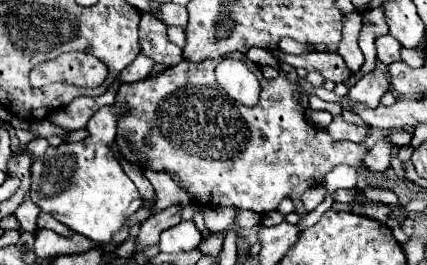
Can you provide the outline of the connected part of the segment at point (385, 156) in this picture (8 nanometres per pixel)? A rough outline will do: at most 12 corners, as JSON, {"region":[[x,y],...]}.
{"region":[[387,137],[365,155],[369,171],[383,173],[391,165],[395,147]]}

